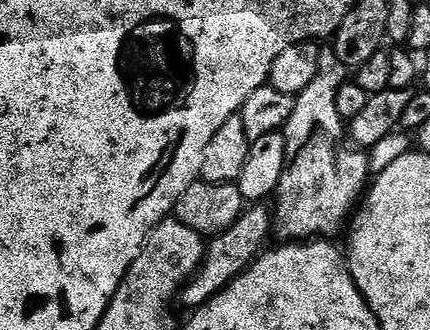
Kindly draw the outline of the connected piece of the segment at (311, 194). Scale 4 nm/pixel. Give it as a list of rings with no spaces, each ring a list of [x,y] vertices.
[[[323,48],[320,67],[316,67],[316,79],[294,98],[292,119],[288,119],[284,130],[289,161],[278,184],[278,210],[275,208],[272,213],[276,233],[282,239],[333,238],[333,233],[342,224],[347,224],[352,210],[367,192],[372,177],[370,161],[366,158],[369,156],[348,144],[347,126],[340,111],[336,111],[338,86],[347,84],[346,76],[346,65],[340,63],[333,48]]]

